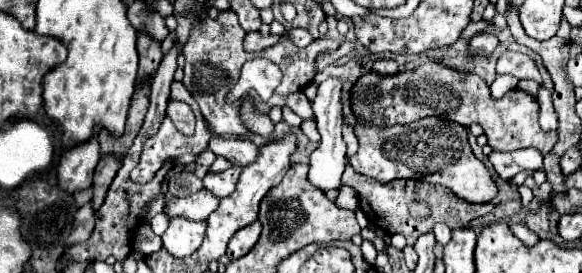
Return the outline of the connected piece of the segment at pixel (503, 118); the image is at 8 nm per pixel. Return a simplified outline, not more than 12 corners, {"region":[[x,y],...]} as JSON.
{"region":[[436,59],[366,71],[350,89],[364,125],[444,117],[478,123],[492,149],[536,147],[538,101],[502,99],[472,71]]}

